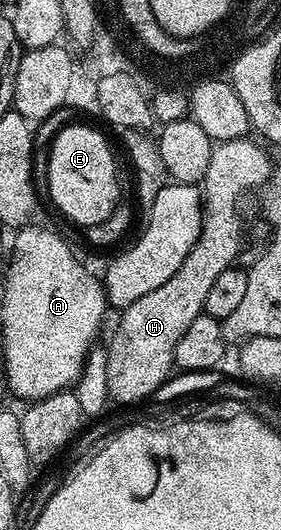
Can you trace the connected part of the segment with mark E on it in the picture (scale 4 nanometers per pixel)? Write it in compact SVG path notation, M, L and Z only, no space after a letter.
M67 126L56 136L51 146L51 159L47 162L47 190L51 193L52 204L80 228L101 224L101 220L105 220L105 216L109 216L109 212L120 205L119 174L115 171L115 158L101 131L91 126Z

